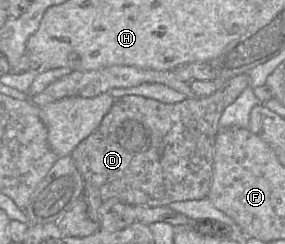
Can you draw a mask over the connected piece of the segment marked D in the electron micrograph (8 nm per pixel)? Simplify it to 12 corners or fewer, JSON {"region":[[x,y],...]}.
{"region":[[241,74],[115,99],[71,153],[103,201],[206,198]]}

